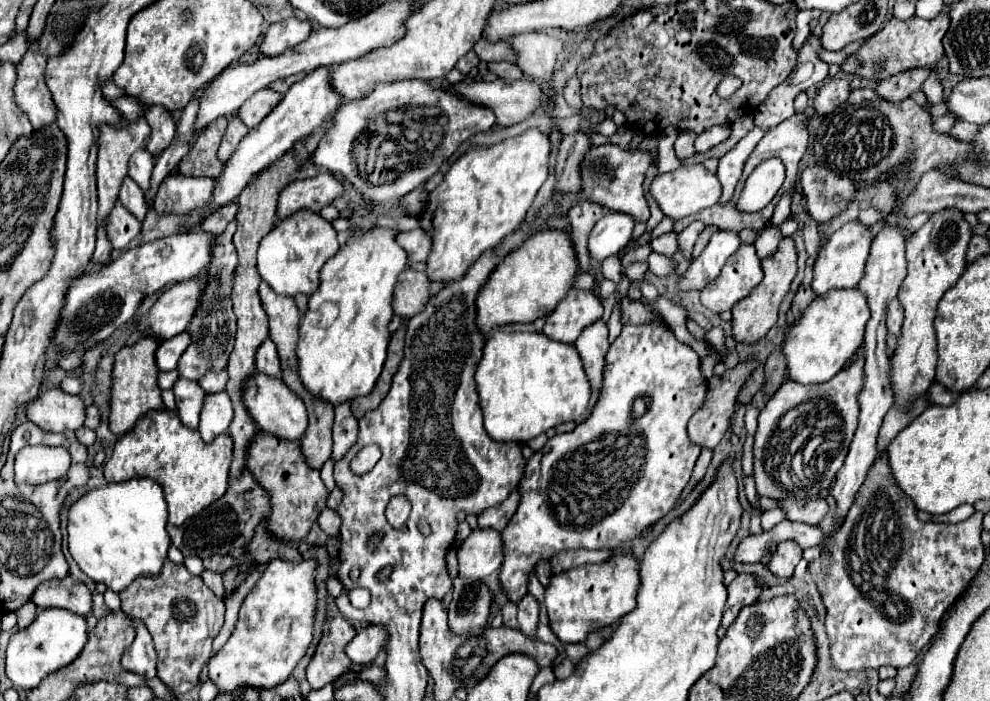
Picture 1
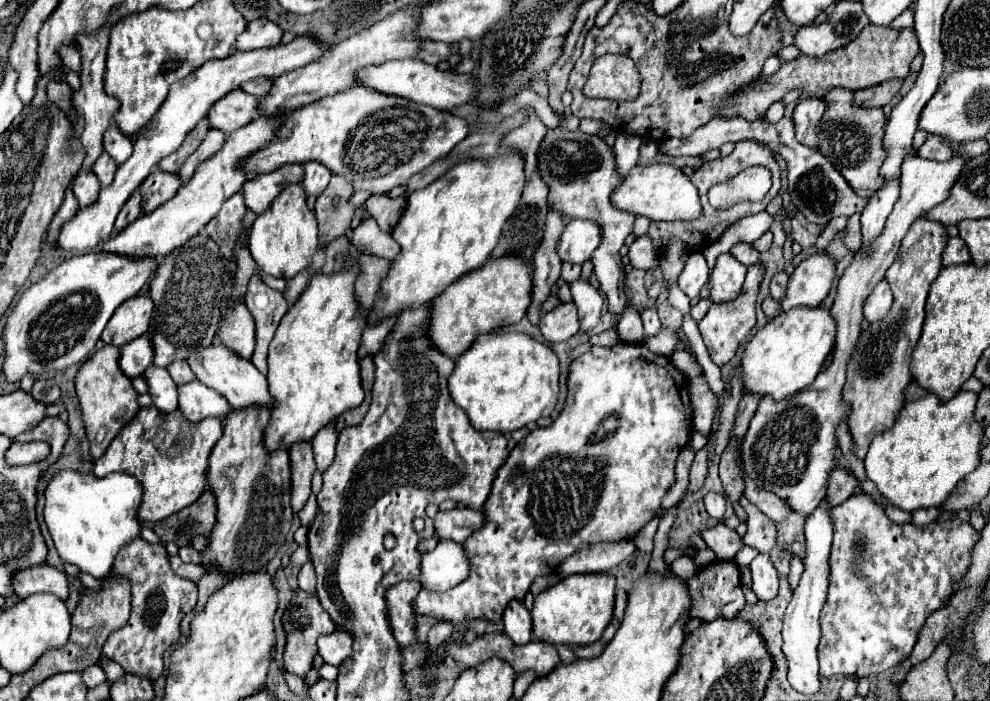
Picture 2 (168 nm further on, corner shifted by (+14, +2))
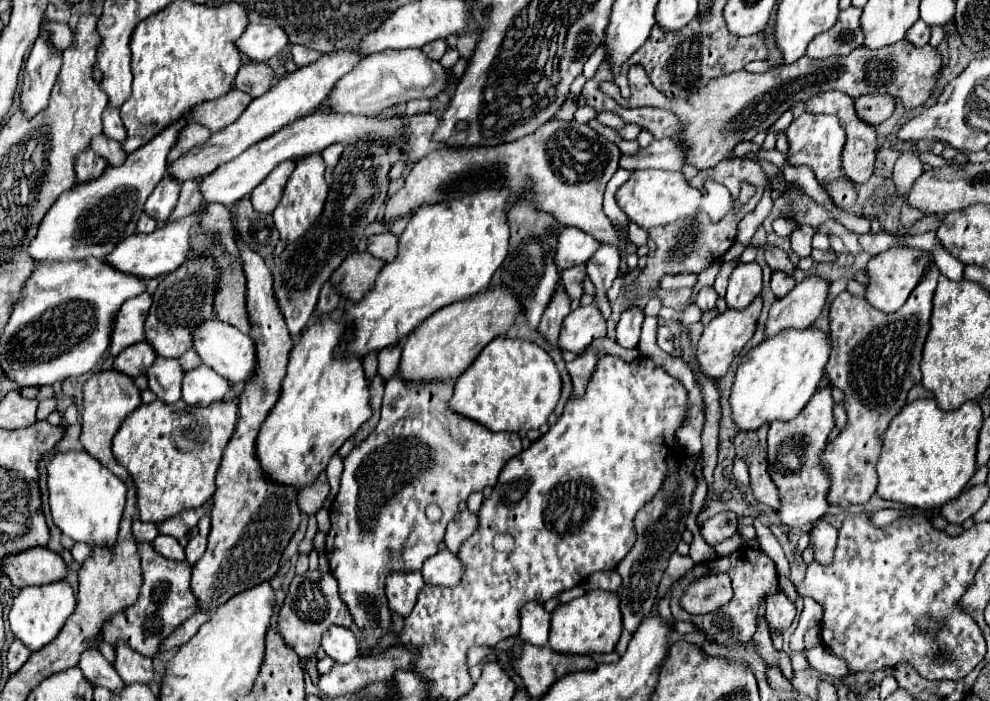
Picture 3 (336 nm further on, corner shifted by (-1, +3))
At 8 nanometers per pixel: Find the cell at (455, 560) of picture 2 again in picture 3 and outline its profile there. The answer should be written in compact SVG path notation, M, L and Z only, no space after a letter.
M447 550L437 552L429 560L425 560L421 568L425 584L433 586L455 586L461 580L463 566L459 564L459 558Z

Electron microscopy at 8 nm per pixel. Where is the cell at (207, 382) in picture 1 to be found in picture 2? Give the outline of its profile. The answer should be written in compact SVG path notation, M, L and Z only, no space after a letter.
M174 361L170 367L168 367L168 373L172 375L172 379L178 383L178 385L184 385L188 381L194 381L194 373L188 365L188 361Z

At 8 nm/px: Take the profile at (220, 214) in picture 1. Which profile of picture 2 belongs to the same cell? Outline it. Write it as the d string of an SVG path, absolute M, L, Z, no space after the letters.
M236 193L222 205L220 213L212 221L208 221L208 225L204 227L204 233L220 245L220 251L228 259L232 259L232 249L236 239L242 239L244 245L248 241L244 233L240 233L240 219L244 217L244 211L246 211L244 195Z

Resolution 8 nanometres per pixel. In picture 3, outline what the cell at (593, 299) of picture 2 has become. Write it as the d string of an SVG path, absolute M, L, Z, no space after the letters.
M599 242L597 252L587 260L587 274L591 278L591 282L597 288L595 294L595 304L599 306L599 310L603 312L603 316L611 316L611 306L607 300L607 288L611 288L617 270L619 270L619 250L617 246L611 246L607 242Z

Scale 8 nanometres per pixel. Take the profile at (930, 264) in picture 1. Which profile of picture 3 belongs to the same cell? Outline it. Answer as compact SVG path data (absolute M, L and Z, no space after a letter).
M931 266L903 308L887 316L887 320L873 320L873 314L865 314L865 298L853 296L847 290L831 302L831 352L825 364L825 374L829 376L831 384L843 392L843 408L847 412L845 428L825 446L819 456L819 464L831 480L827 492L827 502L831 506L845 510L851 504L865 504L875 492L875 460L881 452L881 434L887 430L891 418L905 406L911 386L921 382L919 362L929 332L937 278L939 270L937 266Z

